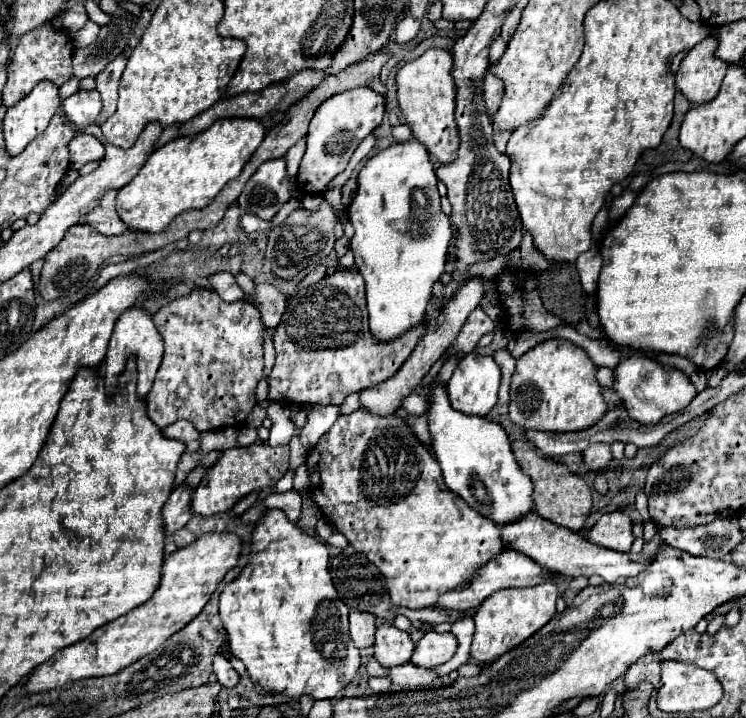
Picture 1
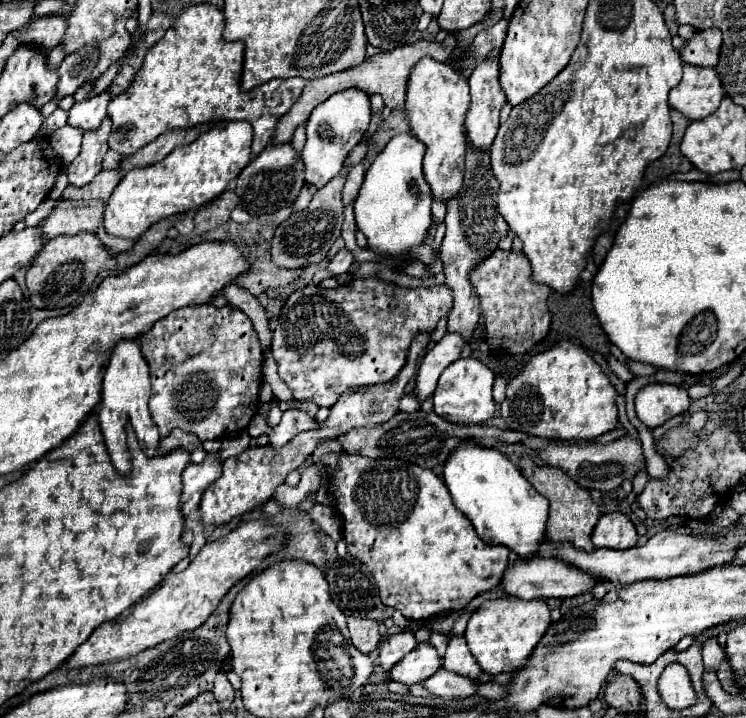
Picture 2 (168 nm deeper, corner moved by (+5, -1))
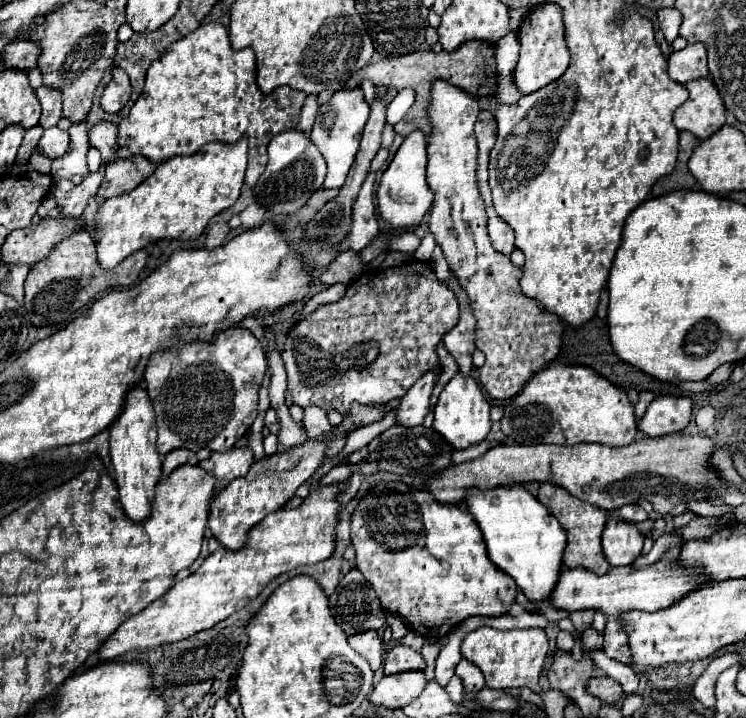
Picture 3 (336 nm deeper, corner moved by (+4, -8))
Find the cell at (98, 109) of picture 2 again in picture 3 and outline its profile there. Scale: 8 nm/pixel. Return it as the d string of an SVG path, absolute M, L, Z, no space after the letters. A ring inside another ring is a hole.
M99 123L89 131L89 143L101 151L105 163L115 161L117 151L117 125L115 123Z

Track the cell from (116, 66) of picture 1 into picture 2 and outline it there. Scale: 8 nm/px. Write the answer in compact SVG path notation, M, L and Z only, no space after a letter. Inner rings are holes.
M108 116L102 120L100 128L84 132L82 152L78 158L66 168L66 176L72 186L86 186L100 172L100 164L104 154L108 152L108 136L110 136L110 120Z

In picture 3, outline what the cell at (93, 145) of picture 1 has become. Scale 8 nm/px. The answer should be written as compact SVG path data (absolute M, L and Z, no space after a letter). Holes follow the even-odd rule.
M51 127L45 129L43 137L37 143L37 151L49 159L57 159L63 157L69 149L69 133L61 131L59 127Z

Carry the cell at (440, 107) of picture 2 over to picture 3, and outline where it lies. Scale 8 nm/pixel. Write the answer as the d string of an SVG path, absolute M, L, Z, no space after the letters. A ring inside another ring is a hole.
M441 79L433 83L431 105L429 105L433 133L429 135L429 145L427 145L427 153L429 153L427 181L435 193L435 199L433 199L433 209L429 213L429 231L433 233L437 245L441 245L443 255L453 271L453 277L469 295L469 305L477 319L475 347L485 353L485 365L479 369L479 381L493 399L503 401L515 397L537 371L545 369L549 361L553 361L559 355L563 343L561 339L563 323L559 321L557 315L545 313L533 299L525 299L525 295L519 289L521 269L515 267L507 255L495 251L489 241L487 235L489 217L477 187L477 139L473 133L477 115L479 115L479 105L471 95L467 95L457 87L451 87L447 81Z

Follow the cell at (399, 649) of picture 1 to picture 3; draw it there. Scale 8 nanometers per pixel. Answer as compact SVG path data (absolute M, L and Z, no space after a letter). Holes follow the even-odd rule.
M397 645L387 653L385 659L385 675L395 675L397 671L423 671L427 665L421 653L413 651L411 647Z

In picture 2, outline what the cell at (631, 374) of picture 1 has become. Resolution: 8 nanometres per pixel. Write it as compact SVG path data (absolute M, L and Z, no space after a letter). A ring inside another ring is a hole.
M654 382L638 390L634 404L638 420L648 428L656 428L668 418L686 412L690 406L690 396L682 386Z

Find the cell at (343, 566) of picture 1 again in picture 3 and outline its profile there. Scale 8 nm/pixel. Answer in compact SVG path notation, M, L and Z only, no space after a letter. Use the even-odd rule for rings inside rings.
M351 569L329 597L331 615L347 635L355 635L369 629L381 629L385 625L385 613L361 571Z

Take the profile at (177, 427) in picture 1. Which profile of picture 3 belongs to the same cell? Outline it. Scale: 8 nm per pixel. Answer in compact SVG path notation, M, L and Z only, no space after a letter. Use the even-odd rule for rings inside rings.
M177 449L177 451L171 451L169 455L165 455L163 477L169 477L171 471L175 471L175 467L181 467L181 465L189 463L189 455L191 455L191 451L185 451L185 449Z

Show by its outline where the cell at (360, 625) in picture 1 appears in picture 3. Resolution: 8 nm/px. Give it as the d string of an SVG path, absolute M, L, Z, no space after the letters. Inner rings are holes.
M365 631L365 633L357 633L349 637L349 645L363 657L369 661L371 669L377 671L383 663L383 641L379 637L377 631Z

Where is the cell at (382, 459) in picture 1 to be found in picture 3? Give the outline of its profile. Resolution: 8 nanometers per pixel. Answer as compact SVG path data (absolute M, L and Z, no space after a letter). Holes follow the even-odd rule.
M413 489L407 495L363 497L351 519L351 533L357 551L357 569L371 583L383 607L387 607L389 613L407 619L411 629L425 639L441 639L473 615L501 617L515 603L517 585L487 557L485 539L473 515L463 507L437 503L429 491Z

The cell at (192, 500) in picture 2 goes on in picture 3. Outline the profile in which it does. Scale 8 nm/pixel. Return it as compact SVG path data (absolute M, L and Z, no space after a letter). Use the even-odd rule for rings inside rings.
M233 447L225 453L211 453L205 461L199 463L201 469L217 477L217 485L225 487L231 479L245 477L253 465L253 451L249 447Z

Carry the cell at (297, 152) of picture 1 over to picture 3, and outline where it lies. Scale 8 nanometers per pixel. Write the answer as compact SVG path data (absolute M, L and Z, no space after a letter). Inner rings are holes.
M307 95L305 105L303 105L303 111L301 111L301 117L299 117L299 125L297 125L297 127L301 127L301 131L305 131L305 133L311 131L313 121L315 121L315 115L317 115L317 109L319 109L317 95Z

